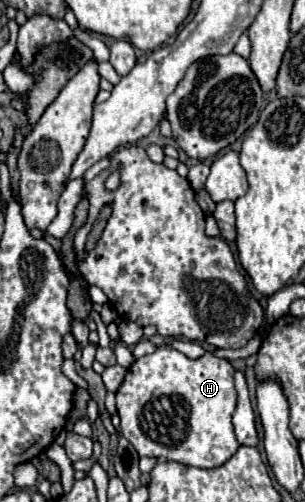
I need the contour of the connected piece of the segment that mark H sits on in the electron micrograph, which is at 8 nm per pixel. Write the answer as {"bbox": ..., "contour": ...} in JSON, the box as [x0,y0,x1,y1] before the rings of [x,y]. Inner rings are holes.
{"bbox":[116,346,238,468],"contour":[[[170,346],[138,358],[116,392],[122,434],[140,456],[176,460],[196,468],[222,466],[238,448],[232,414],[238,404],[234,368],[212,352],[190,360]]]}

